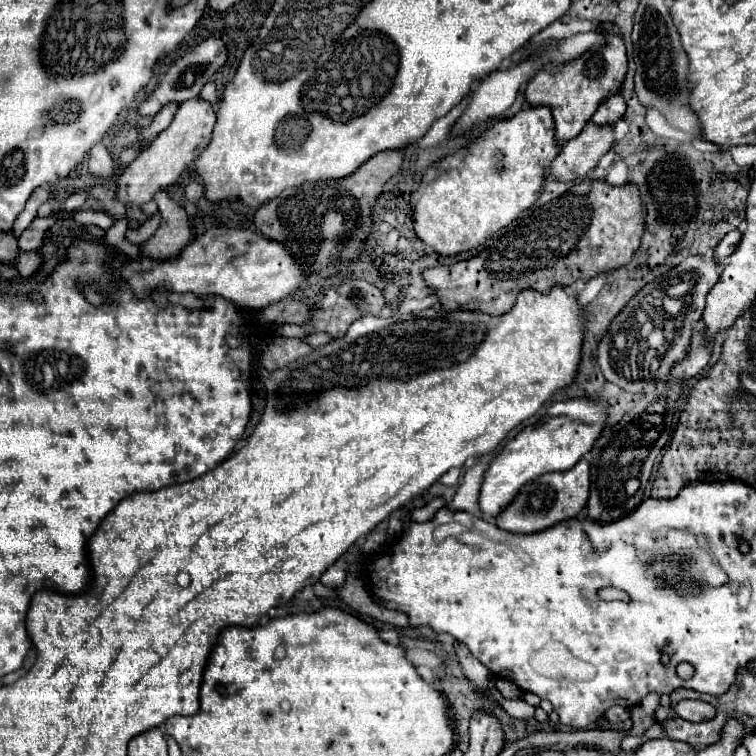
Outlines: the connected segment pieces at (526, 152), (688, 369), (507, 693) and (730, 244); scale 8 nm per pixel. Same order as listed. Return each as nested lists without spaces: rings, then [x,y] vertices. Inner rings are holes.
[[[526,107],[512,119],[498,121],[468,147],[424,173],[420,187],[410,197],[418,239],[442,257],[482,245],[540,199],[544,175],[556,155],[558,145],[548,107]]]
[[[698,321],[694,325],[694,335],[692,335],[692,345],[688,351],[688,357],[684,361],[680,361],[674,369],[672,369],[672,377],[676,377],[678,381],[686,379],[686,377],[696,377],[704,371],[704,367],[708,365],[710,359],[710,345],[706,345],[706,341],[702,339],[702,331],[704,331],[704,323]]]
[[[498,679],[498,689],[500,693],[506,697],[506,699],[522,699],[524,697],[524,691],[520,691],[518,687],[514,687],[514,683],[506,681],[506,679]]]
[[[740,229],[730,231],[730,233],[720,241],[720,245],[714,249],[714,257],[716,257],[718,261],[724,261],[728,255],[732,255],[732,253],[736,251],[736,247],[738,247],[740,237],[742,237],[742,231],[740,231]]]

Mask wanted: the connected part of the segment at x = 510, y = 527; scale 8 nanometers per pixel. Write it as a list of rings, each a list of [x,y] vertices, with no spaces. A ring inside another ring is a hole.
[[[582,459],[568,471],[546,473],[534,479],[532,483],[524,485],[514,503],[508,505],[506,511],[502,511],[502,515],[496,517],[496,525],[510,533],[536,533],[554,523],[576,517],[586,507],[588,495],[590,495],[590,463]]]

